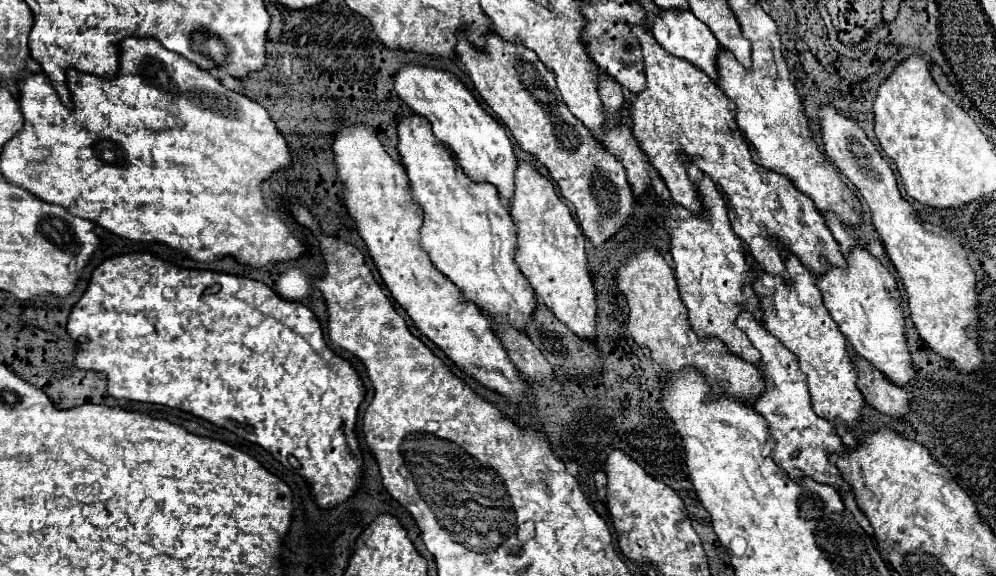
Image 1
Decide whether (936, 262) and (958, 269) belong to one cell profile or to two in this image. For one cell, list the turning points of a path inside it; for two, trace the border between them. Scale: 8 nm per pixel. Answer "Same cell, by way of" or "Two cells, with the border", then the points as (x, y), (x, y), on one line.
Same cell, by way of (948, 262)

